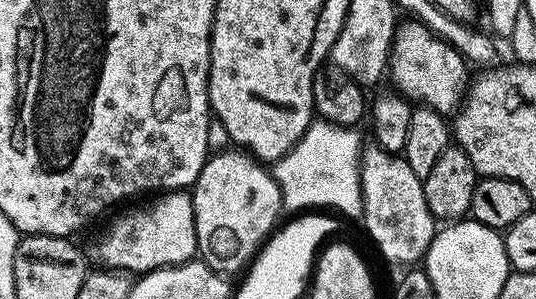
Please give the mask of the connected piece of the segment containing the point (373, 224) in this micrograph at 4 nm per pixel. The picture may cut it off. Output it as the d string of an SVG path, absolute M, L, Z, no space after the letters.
M375 141L369 142L360 152L360 192L364 198L364 210L362 212L362 220L364 219L364 227L368 230L368 235L372 238L374 246L380 250L380 255L388 263L412 263L408 265L416 265L423 260L427 253L428 246L431 244L432 238L435 237L438 230L438 220L432 216L430 209L426 205L426 193L424 192L424 185L414 173L414 169L410 169L410 165L400 155L392 155L386 149L382 149L375 143Z

